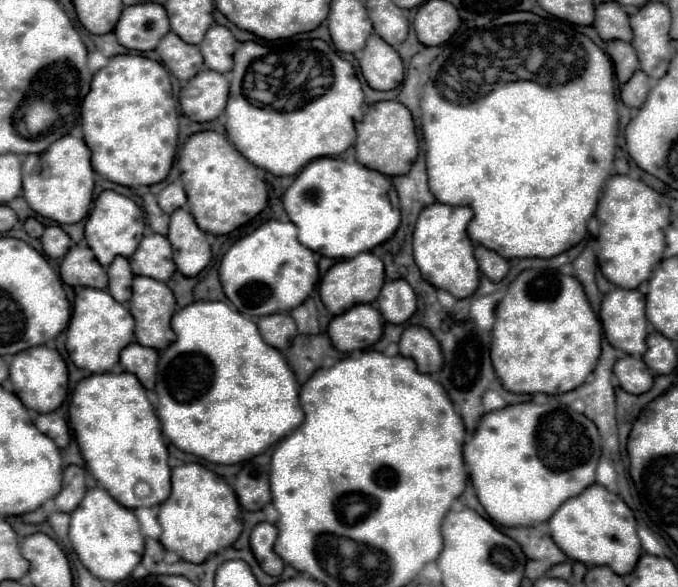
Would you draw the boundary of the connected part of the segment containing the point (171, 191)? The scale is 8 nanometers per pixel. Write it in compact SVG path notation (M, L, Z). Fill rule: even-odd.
M171 183L167 185L159 195L157 195L157 203L165 213L173 213L175 209L181 209L187 205L187 195L183 185L179 183Z

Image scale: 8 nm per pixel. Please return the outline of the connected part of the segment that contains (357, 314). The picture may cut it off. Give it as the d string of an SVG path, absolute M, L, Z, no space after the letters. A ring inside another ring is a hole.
M355 305L353 309L333 317L327 333L337 351L361 351L379 341L383 333L383 319L373 305Z

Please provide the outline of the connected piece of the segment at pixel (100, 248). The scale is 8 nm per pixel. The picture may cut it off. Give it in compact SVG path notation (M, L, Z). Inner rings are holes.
M103 191L97 199L95 205L91 209L91 215L87 217L85 223L85 239L87 245L93 249L95 259L107 267L117 255L123 257L131 257L143 237L145 231L145 219L143 219L143 211L125 195L119 195L115 191Z

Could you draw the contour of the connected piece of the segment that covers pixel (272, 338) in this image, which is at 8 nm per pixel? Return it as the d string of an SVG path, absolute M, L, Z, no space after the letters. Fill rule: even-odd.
M275 313L269 317L259 317L257 327L263 341L279 351L285 351L291 345L293 337L297 335L295 321L291 319L289 313Z

